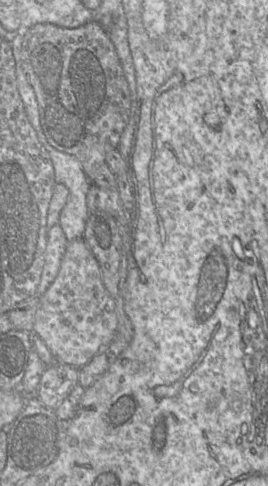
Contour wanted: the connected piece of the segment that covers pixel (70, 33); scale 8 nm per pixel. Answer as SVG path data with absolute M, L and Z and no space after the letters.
M96 21L76 28L39 23L21 32L21 67L36 94L44 134L55 149L76 157L89 177L107 153L118 147L130 117L130 91L114 45Z

